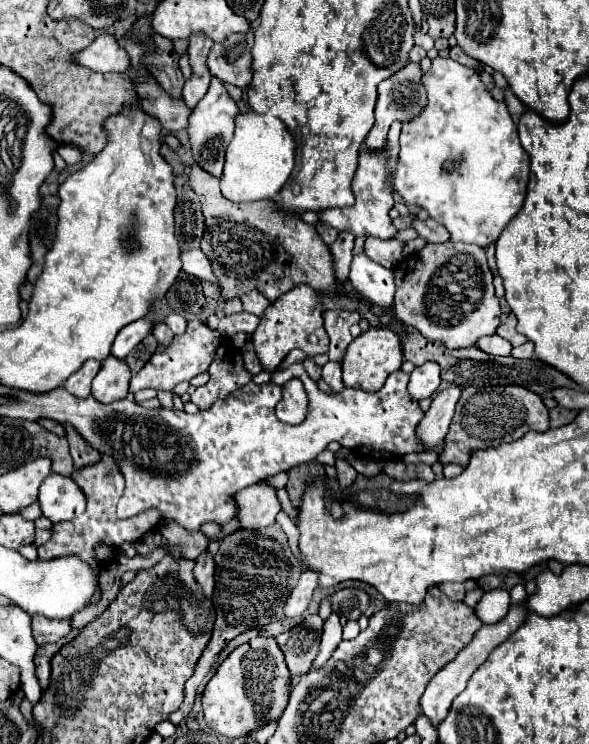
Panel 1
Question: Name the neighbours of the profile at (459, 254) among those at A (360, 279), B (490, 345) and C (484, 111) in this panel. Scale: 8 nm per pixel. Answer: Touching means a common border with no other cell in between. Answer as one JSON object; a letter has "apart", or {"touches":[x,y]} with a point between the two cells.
{"A":{"touches":[395,291]},"B":{"touches":[482,337]},"C":{"touches":[468,243]}}

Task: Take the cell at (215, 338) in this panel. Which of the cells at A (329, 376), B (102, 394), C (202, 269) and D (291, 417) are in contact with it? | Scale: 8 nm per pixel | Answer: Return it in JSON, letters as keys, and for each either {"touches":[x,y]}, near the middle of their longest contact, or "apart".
{"A":"apart","B":{"touches":[129,382]},"C":"apart","D":"apart"}

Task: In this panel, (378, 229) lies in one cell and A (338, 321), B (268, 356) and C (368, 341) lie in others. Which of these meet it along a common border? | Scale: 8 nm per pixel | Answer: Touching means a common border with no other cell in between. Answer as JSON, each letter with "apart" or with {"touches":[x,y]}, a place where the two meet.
{"A":"apart","B":"apart","C":"apart"}

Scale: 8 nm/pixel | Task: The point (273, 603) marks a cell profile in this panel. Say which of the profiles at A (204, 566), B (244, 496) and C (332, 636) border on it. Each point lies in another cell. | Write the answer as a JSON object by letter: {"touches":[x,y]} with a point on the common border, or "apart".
{"A":{"touches":[214,576]},"B":{"touches":[256,530]},"C":"apart"}

